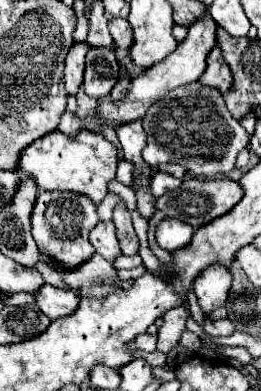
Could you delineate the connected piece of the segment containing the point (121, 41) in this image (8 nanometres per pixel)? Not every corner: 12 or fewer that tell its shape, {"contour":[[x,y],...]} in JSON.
{"contour":[[123,18],[108,22],[116,49],[133,46],[133,28]]}

